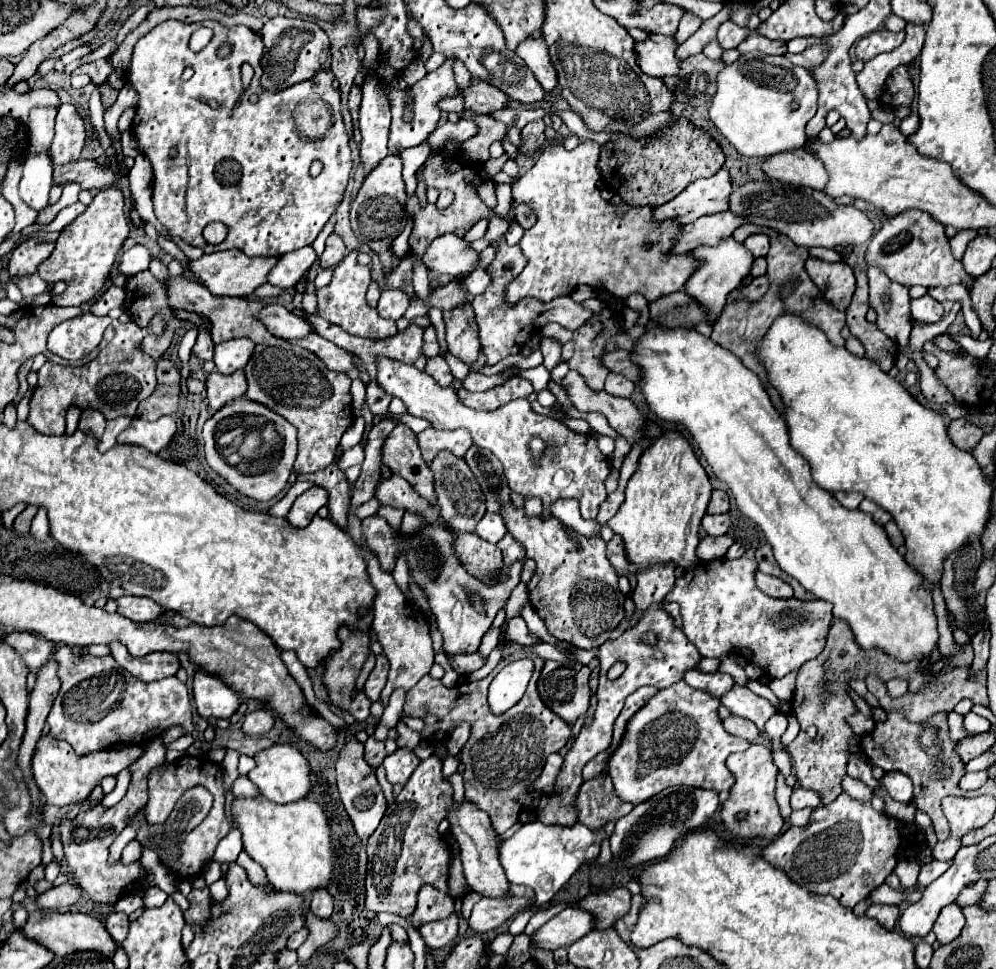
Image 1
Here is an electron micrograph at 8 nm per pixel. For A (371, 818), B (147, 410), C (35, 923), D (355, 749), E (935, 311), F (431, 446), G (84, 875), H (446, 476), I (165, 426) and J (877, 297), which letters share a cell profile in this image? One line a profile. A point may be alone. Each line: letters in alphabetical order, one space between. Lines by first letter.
A D
B
C
E
F
G
H
I
J

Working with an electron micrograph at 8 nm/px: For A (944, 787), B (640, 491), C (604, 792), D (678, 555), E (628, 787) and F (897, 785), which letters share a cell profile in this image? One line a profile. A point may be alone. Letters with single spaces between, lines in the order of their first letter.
A
B D
C
E
F

